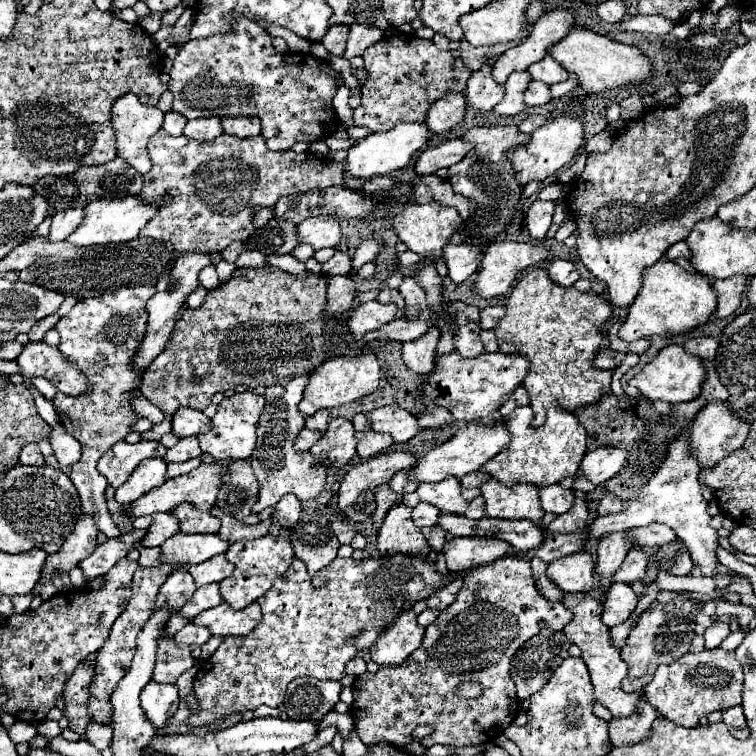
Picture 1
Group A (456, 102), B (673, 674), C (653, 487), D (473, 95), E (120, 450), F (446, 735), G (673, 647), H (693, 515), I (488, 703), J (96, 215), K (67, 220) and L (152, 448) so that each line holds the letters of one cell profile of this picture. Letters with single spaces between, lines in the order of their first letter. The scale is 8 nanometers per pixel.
A
B
C H
D
E L
F I
G
J
K

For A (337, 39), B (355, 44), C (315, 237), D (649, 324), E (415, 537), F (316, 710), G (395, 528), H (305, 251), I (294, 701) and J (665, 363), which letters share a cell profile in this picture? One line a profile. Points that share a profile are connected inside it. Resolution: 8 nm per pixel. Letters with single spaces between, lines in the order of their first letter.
A
B
C
D
E G
F I
H
J

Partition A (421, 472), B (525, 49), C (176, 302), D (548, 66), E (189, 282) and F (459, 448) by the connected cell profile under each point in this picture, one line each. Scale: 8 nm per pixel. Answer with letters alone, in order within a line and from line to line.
A F
B
C E
D

